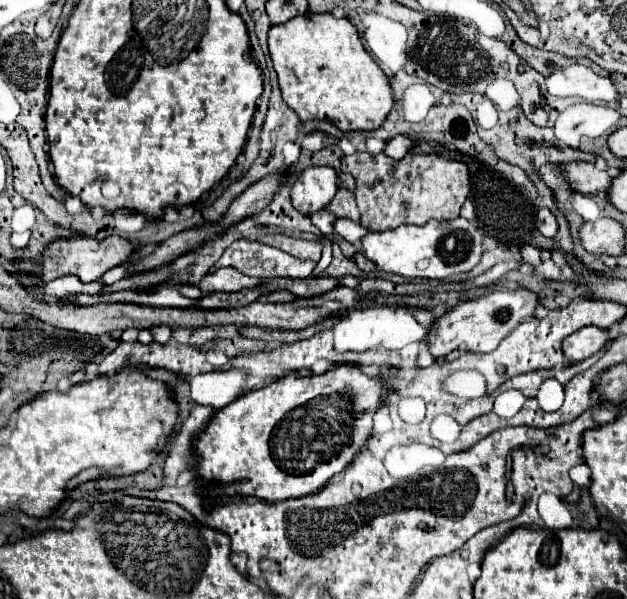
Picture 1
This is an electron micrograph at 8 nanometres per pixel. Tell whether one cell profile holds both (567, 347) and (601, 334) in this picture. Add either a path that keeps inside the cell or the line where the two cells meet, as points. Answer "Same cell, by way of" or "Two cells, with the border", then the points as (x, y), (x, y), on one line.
Same cell, by way of (587, 347)

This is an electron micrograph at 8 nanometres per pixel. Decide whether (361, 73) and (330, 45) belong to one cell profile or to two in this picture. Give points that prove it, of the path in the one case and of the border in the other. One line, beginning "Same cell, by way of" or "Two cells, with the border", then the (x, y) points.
Same cell, by way of (338, 61)

